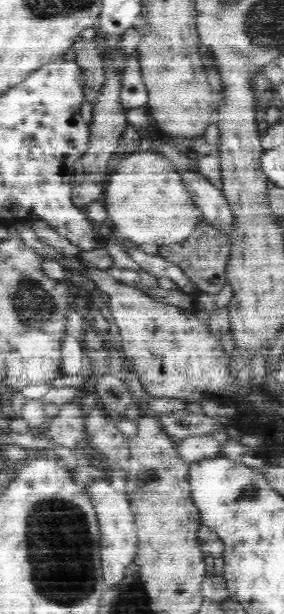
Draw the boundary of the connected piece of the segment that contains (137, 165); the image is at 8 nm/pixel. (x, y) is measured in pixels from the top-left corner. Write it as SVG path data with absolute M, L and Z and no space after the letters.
M143 146L134 153L124 154L123 159L116 165L116 171L109 174L108 186L103 194L104 206L107 215L112 218L114 228L122 233L126 243L136 248L176 244L176 241L186 239L202 218L201 211L196 207L186 186L182 184L180 174L159 153L150 151L150 148Z

